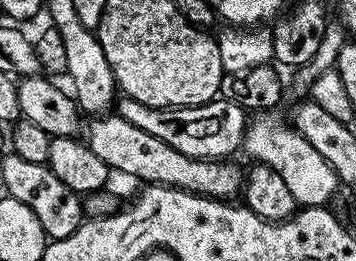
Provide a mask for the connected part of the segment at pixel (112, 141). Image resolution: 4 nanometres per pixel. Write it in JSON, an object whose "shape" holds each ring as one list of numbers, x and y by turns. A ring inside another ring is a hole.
{"shape":[[98,115,91,121,94,122,84,129,86,146,96,151,96,156,104,159,104,163,110,166,115,174,139,177,146,185,167,185,173,189,199,193,202,197,219,199,237,198,243,188,243,170,238,170,233,165,233,160,201,161,188,155,180,155,176,147,168,147,168,143,156,139,156,135,148,135,148,131,140,131,140,127,132,127,132,123,117,115]]}

